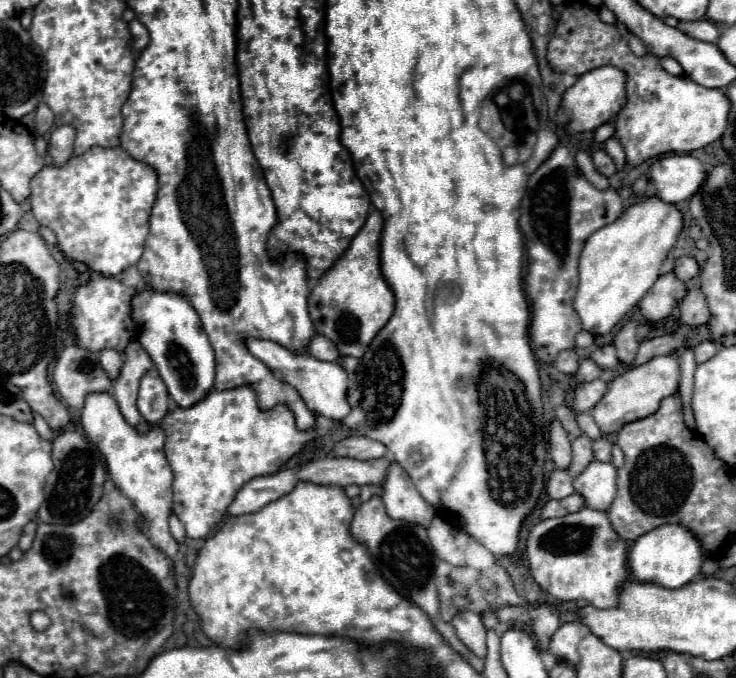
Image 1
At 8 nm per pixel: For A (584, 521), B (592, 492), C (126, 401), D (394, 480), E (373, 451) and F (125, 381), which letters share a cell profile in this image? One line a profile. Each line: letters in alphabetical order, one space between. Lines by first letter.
A
B
C F
D
E

